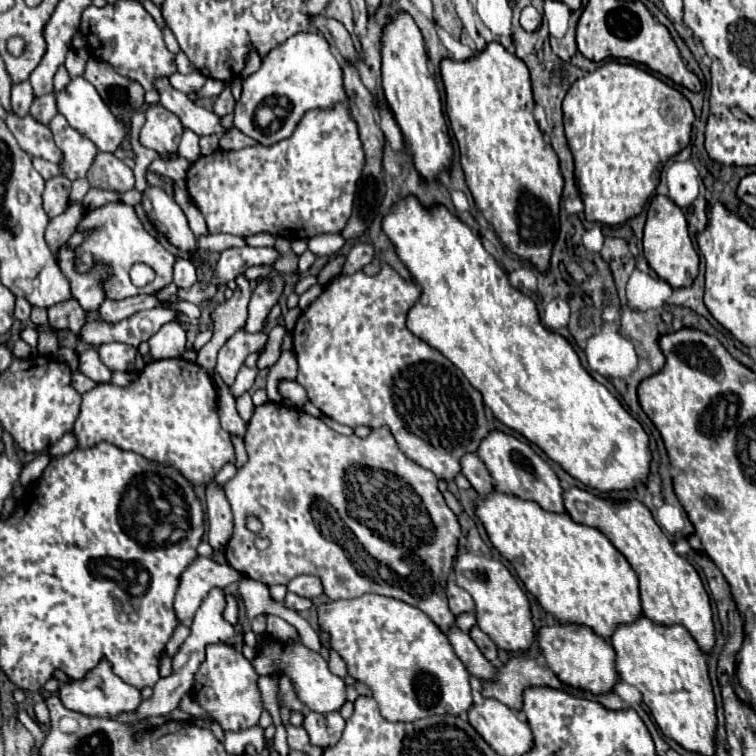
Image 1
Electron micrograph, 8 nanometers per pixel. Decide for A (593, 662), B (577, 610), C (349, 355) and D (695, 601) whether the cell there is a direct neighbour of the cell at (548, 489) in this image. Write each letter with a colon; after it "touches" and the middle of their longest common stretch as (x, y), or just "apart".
A: apart
B: touches (528, 499)
C: touches (481, 439)
D: touches (563, 499)

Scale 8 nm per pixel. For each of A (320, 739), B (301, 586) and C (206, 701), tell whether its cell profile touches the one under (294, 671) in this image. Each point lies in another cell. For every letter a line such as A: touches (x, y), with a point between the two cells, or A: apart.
A: touches (321, 713)
B: apart
C: touches (253, 668)

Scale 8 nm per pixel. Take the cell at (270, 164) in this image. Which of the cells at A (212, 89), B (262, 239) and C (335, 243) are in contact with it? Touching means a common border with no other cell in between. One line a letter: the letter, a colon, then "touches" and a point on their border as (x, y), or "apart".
A: apart
B: touches (260, 232)
C: touches (324, 232)

